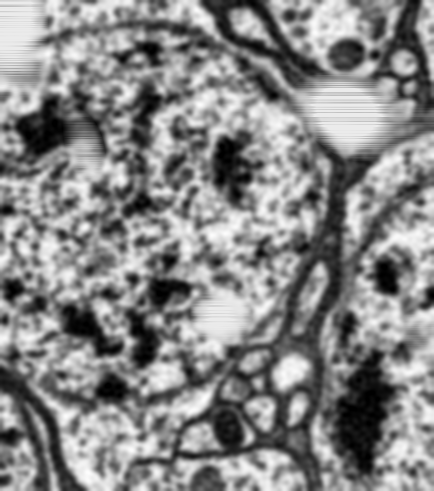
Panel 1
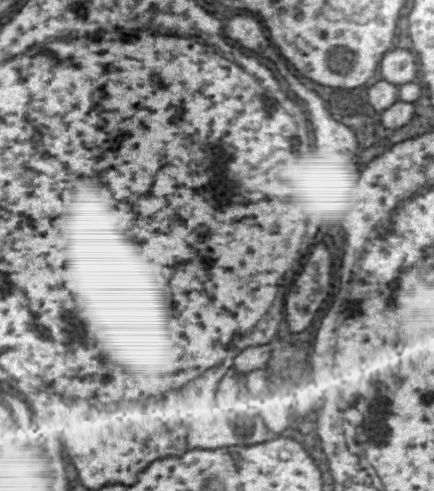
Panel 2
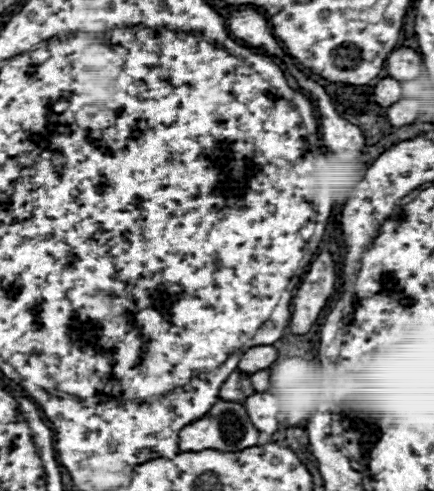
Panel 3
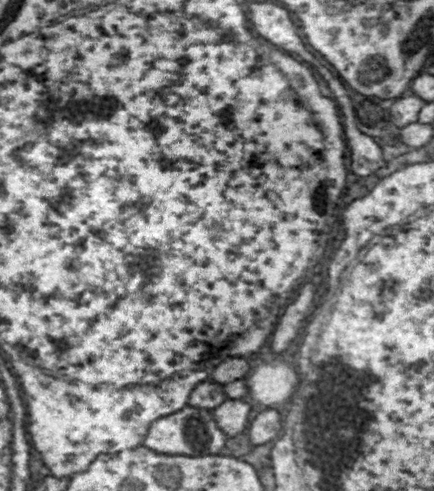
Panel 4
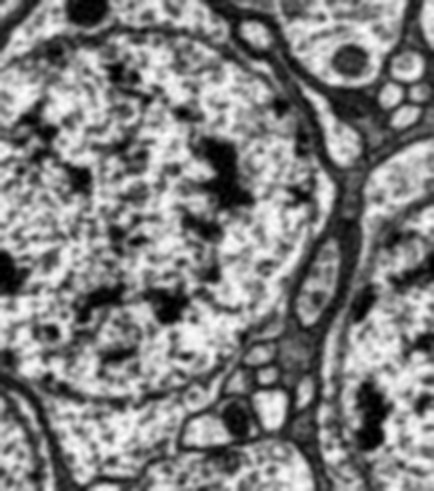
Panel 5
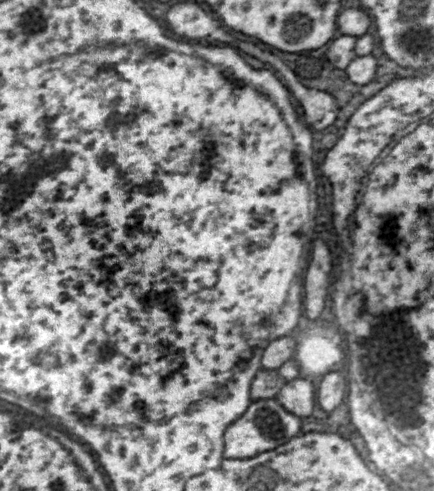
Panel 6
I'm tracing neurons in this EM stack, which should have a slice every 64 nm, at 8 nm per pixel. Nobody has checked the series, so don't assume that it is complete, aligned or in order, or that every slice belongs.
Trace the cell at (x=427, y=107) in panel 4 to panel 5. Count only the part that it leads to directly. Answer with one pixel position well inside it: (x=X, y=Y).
(x=422, y=93)

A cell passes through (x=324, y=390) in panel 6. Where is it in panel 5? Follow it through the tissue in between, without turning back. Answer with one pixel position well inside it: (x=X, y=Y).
(x=306, y=394)

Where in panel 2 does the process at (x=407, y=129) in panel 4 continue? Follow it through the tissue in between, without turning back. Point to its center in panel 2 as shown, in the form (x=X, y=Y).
(x=395, y=118)

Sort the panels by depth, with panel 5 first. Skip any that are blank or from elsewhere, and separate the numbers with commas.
5, 2, 3, 1, 6, 4

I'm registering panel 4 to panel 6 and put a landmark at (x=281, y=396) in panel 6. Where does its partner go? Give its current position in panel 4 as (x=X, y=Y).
(x=219, y=409)

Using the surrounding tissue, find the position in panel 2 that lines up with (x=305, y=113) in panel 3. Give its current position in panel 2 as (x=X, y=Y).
(x=298, y=114)

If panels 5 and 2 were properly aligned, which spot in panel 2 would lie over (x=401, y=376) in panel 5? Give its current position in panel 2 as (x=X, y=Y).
(x=408, y=372)

